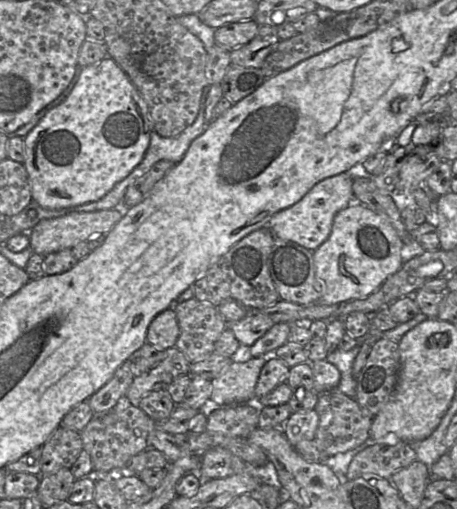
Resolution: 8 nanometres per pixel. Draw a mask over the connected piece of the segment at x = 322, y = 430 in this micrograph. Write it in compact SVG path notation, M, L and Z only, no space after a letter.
M337 388L321 392L314 409L319 416L315 441L319 449L327 457L335 458L335 464L337 461L342 461L345 453L357 450L370 440L369 433L373 417L364 415L356 400L342 393Z

